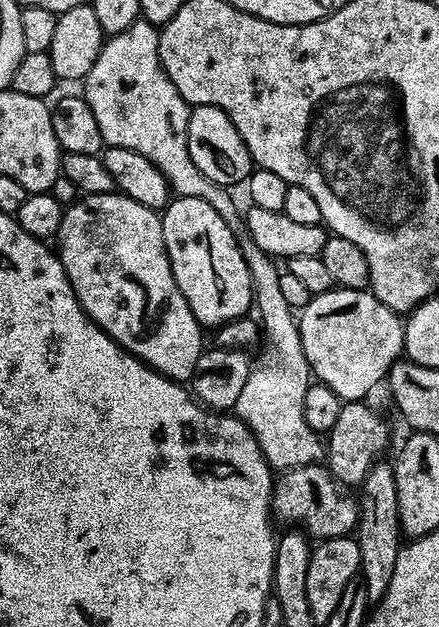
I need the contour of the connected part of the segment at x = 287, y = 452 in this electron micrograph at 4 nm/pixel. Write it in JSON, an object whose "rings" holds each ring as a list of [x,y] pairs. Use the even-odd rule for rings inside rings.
{"rings":[[[145,19],[137,20],[122,33],[109,36],[90,73],[83,79],[82,97],[94,112],[107,146],[134,149],[142,153],[167,177],[171,190],[178,197],[198,197],[213,206],[222,221],[226,221],[250,269],[254,307],[257,312],[260,310],[258,322],[265,346],[260,363],[258,359],[250,377],[246,377],[246,385],[238,397],[234,414],[254,433],[269,467],[291,469],[320,463],[326,455],[326,443],[321,432],[306,425],[306,413],[302,413],[304,388],[309,382],[310,372],[306,353],[302,349],[300,324],[293,308],[288,307],[282,298],[282,289],[278,285],[281,268],[276,268],[279,266],[271,255],[262,253],[262,249],[254,245],[243,212],[239,211],[232,193],[210,181],[194,165],[188,145],[191,108],[178,89],[174,88],[161,65],[158,39],[159,28]]]}

